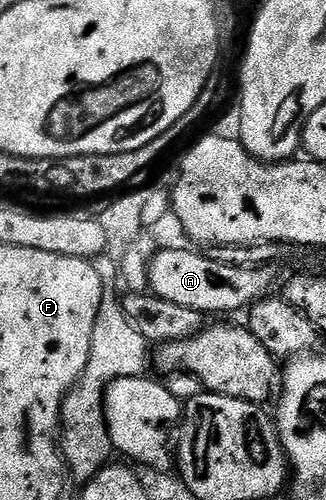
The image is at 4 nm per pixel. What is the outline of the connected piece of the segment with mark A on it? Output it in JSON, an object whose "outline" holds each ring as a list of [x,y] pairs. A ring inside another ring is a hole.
{"outline":[[[161,248],[156,253],[148,266],[151,292],[162,299],[170,299],[170,303],[179,303],[181,307],[190,307],[190,311],[205,315],[232,313],[235,309],[244,311],[260,298],[269,296],[271,289],[268,288],[272,285],[271,268],[218,263],[203,252],[192,249]]]}

